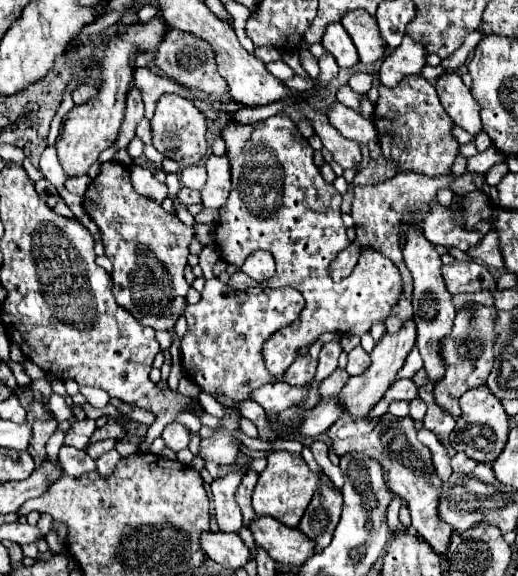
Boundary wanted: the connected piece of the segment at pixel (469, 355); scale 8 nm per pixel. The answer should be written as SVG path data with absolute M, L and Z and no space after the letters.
M478 305L478 309L474 309L474 315L468 315L466 309L456 313L456 321L452 327L452 333L444 339L444 347L442 347L442 357L448 365L448 371L444 375L444 379L440 383L434 385L434 397L436 403L440 407L444 407L446 411L450 411L456 419L460 415L458 409L458 397L472 389L472 387L480 387L486 383L488 373L492 369L492 361L494 361L494 353L492 353L492 343L494 343L494 317L496 317L496 309L494 307L486 307L486 305Z

